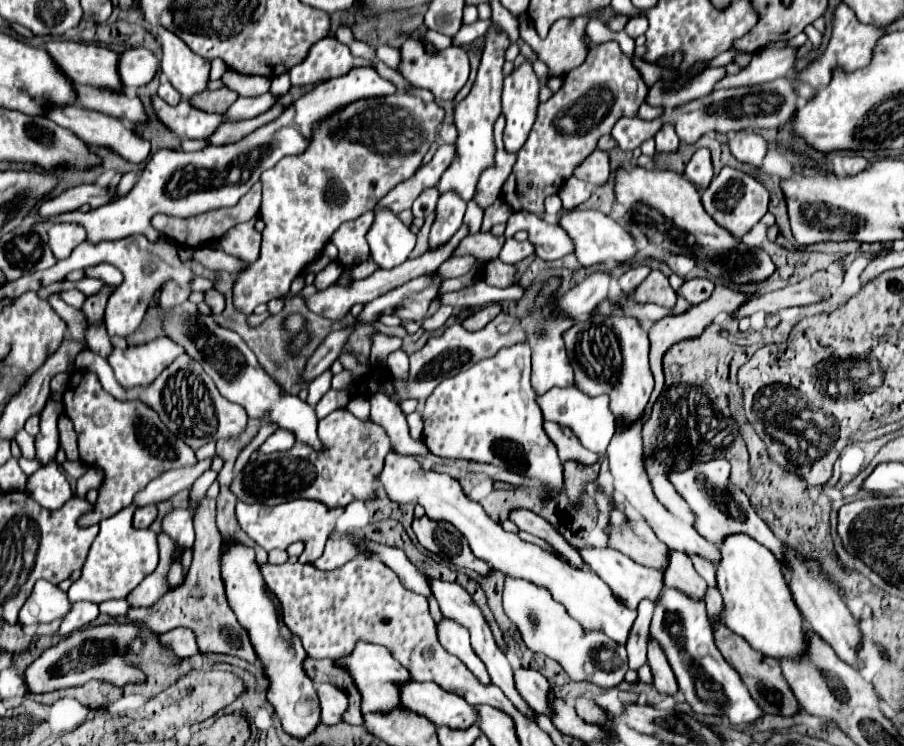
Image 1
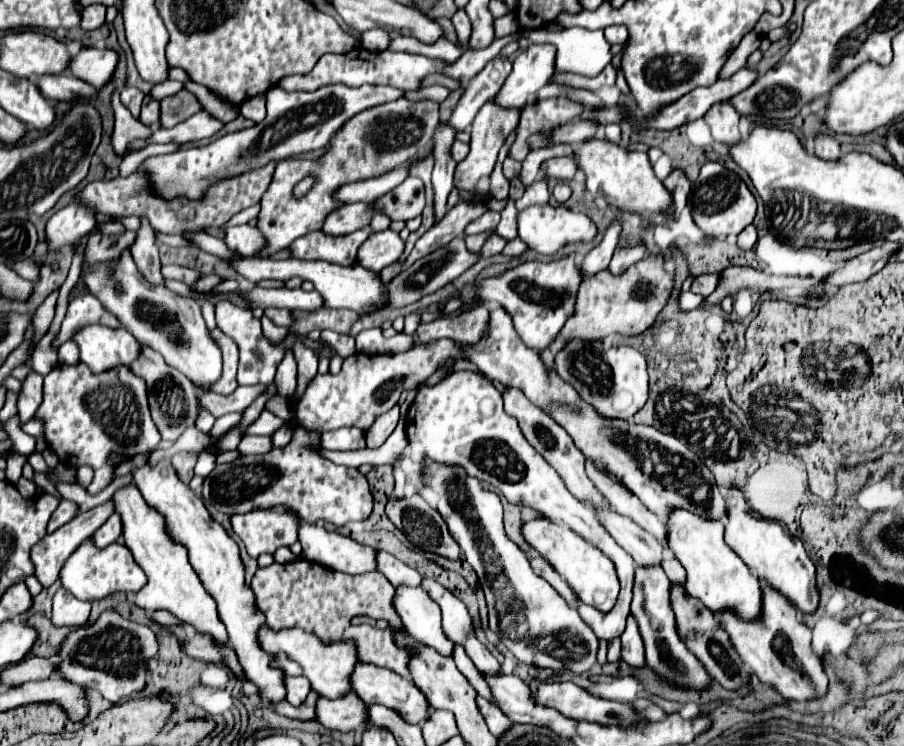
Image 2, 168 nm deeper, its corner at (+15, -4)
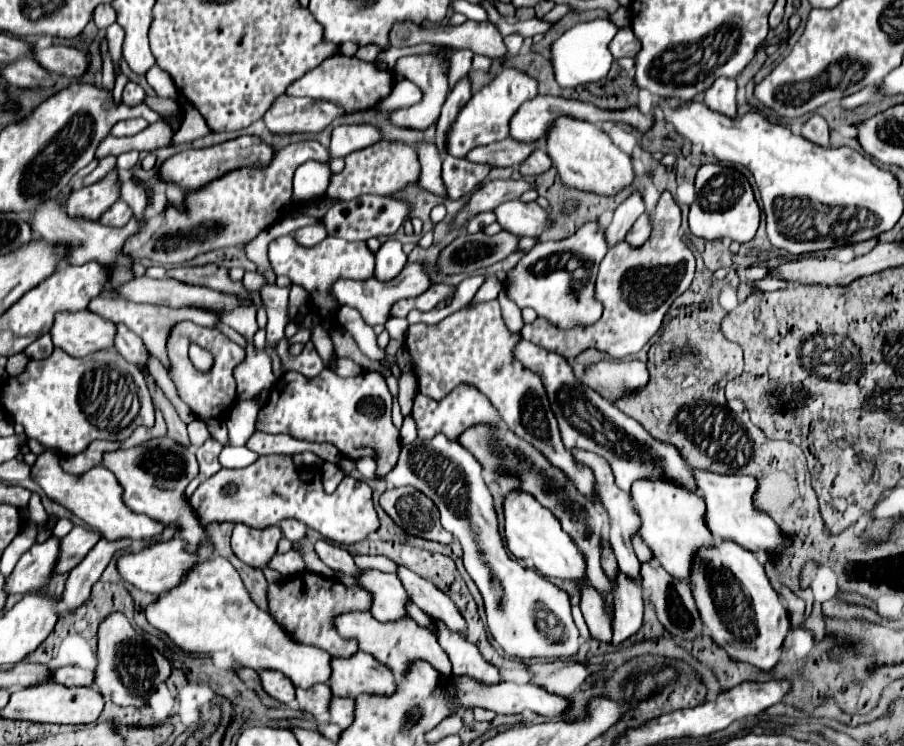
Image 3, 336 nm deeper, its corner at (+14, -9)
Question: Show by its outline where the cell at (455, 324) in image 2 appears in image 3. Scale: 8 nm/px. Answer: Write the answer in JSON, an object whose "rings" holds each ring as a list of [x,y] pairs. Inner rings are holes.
{"rings":[[[498,299],[478,305],[466,305],[460,311],[448,315],[436,325],[410,325],[404,349],[414,363],[418,393],[430,399],[444,399],[454,387],[466,383],[476,387],[496,407],[500,419],[524,441],[542,451],[552,465],[566,471],[576,487],[594,501],[594,475],[588,467],[580,467],[570,451],[564,447],[558,431],[556,417],[550,409],[546,389],[538,373],[528,367],[520,367],[514,359],[514,347],[522,341],[520,333],[512,333],[502,315]]]}

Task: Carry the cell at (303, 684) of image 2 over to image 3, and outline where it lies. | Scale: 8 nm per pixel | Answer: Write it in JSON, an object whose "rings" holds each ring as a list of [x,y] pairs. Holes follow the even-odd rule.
{"rings":[[[258,671],[262,689],[274,697],[280,703],[290,703],[294,701],[294,685],[290,683],[290,679],[286,679],[282,673],[278,671]]]}

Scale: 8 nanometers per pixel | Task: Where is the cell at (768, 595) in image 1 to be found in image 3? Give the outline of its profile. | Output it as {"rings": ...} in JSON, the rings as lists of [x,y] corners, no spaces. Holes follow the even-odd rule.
{"rings":[[[636,479],[632,483],[632,501],[640,515],[640,537],[650,547],[662,567],[686,583],[690,581],[690,563],[698,547],[712,545],[712,535],[704,523],[704,501],[694,491],[672,479]]]}

